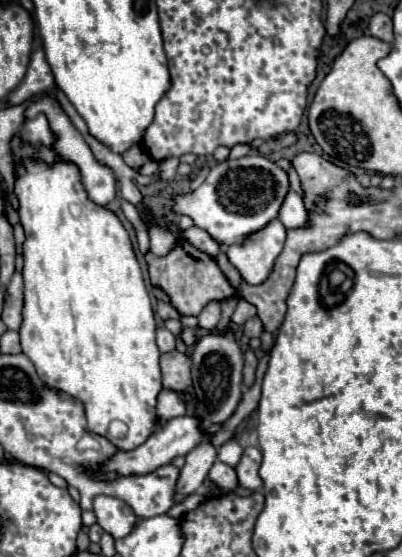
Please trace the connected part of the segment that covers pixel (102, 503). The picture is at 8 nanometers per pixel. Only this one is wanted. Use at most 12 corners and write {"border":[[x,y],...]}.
{"border":[[95,496],[99,526],[113,538],[125,538],[137,516],[123,500]]}

